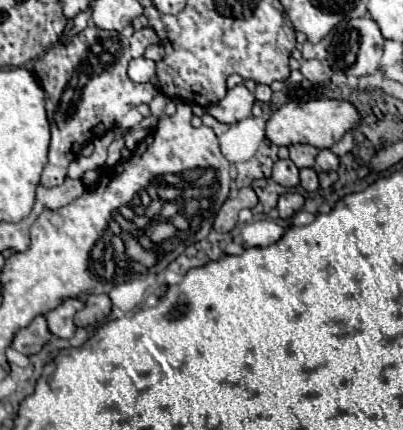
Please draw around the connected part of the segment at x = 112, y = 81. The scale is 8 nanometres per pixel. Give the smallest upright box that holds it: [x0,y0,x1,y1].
[34,25,158,187]

